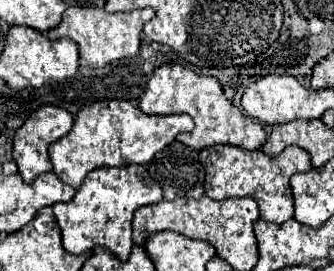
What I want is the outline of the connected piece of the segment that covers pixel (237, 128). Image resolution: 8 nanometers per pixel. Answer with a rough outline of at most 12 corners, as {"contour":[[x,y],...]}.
{"contour":[[181,64],[153,72],[139,108],[189,114],[177,140],[193,150],[259,150],[259,122],[223,96],[217,78]]}

